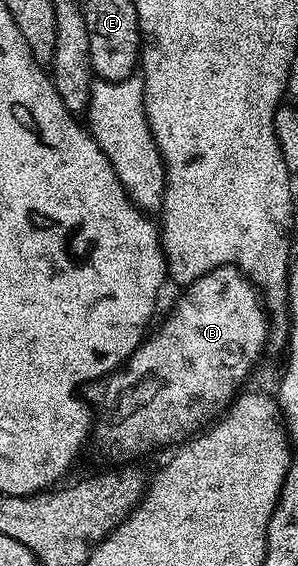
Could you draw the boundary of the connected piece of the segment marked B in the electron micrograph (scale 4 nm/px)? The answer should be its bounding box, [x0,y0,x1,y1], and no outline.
[87,267,271,461]

